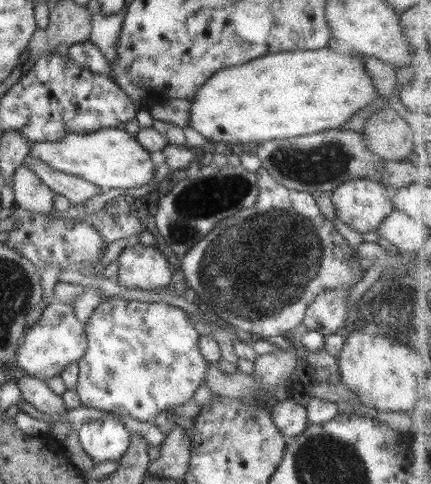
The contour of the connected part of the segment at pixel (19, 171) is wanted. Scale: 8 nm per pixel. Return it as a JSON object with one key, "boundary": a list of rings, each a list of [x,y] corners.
{"boundary":[[[21,164],[13,171],[11,180],[16,207],[35,214],[54,212],[51,202],[54,192],[49,190],[33,171]]]}

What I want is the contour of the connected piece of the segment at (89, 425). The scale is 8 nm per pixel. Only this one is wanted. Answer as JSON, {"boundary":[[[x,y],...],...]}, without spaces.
{"boundary":[[[117,415],[101,417],[76,427],[83,452],[94,462],[117,461],[128,447],[130,432]]]}

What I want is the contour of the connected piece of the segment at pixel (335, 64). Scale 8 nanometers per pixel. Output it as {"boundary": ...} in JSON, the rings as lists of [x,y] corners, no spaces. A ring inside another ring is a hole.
{"boundary":[[[327,47],[317,50],[290,50],[248,60],[242,65],[216,70],[197,88],[189,105],[188,123],[197,134],[211,141],[229,144],[261,144],[268,140],[302,137],[337,129],[360,108],[378,98],[371,78],[356,55],[340,54]]]}

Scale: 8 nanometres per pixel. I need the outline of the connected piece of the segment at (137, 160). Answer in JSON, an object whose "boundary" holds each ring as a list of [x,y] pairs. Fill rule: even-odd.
{"boundary":[[[120,127],[102,128],[87,134],[64,134],[55,142],[34,142],[28,155],[39,157],[51,168],[82,178],[101,190],[137,188],[147,184],[156,162],[156,157],[143,150],[134,135],[127,134]]]}

